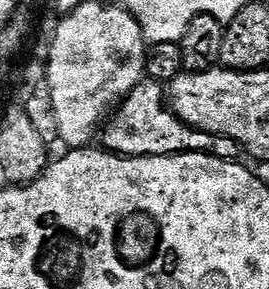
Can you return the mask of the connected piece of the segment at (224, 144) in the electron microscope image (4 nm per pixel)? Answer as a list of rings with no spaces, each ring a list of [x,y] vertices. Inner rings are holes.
[[[145,79],[137,83],[131,91],[125,95],[123,101],[116,106],[114,112],[107,118],[106,124],[102,129],[102,137],[104,133],[104,142],[102,142],[103,148],[110,153],[118,153],[122,157],[172,157],[175,153],[211,153],[213,157],[220,157],[224,161],[234,161],[241,156],[242,150],[240,144],[237,143],[234,139],[229,137],[215,137],[212,133],[204,133],[201,129],[195,129],[190,127],[182,119],[178,119],[176,114],[172,112],[171,108],[166,104],[166,89],[163,84],[159,81],[154,81],[151,79]]]

